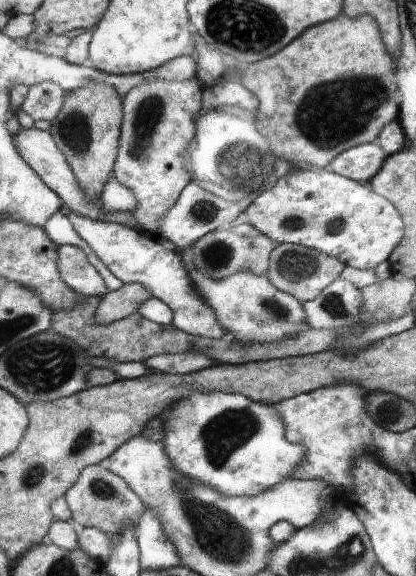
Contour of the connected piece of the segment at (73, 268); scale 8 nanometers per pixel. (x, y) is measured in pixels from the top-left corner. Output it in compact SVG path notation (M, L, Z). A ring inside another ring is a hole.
M78 246L58 247L57 266L61 280L77 294L102 298L109 292L100 272Z

